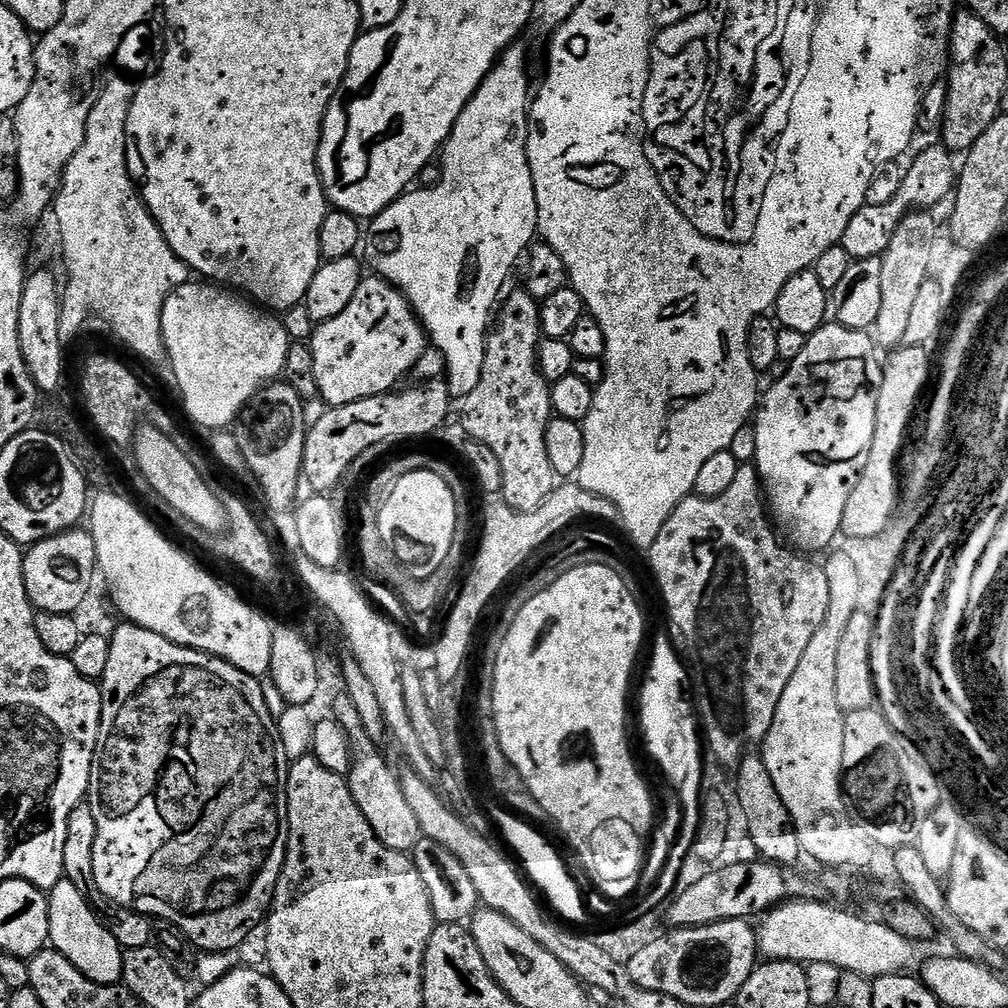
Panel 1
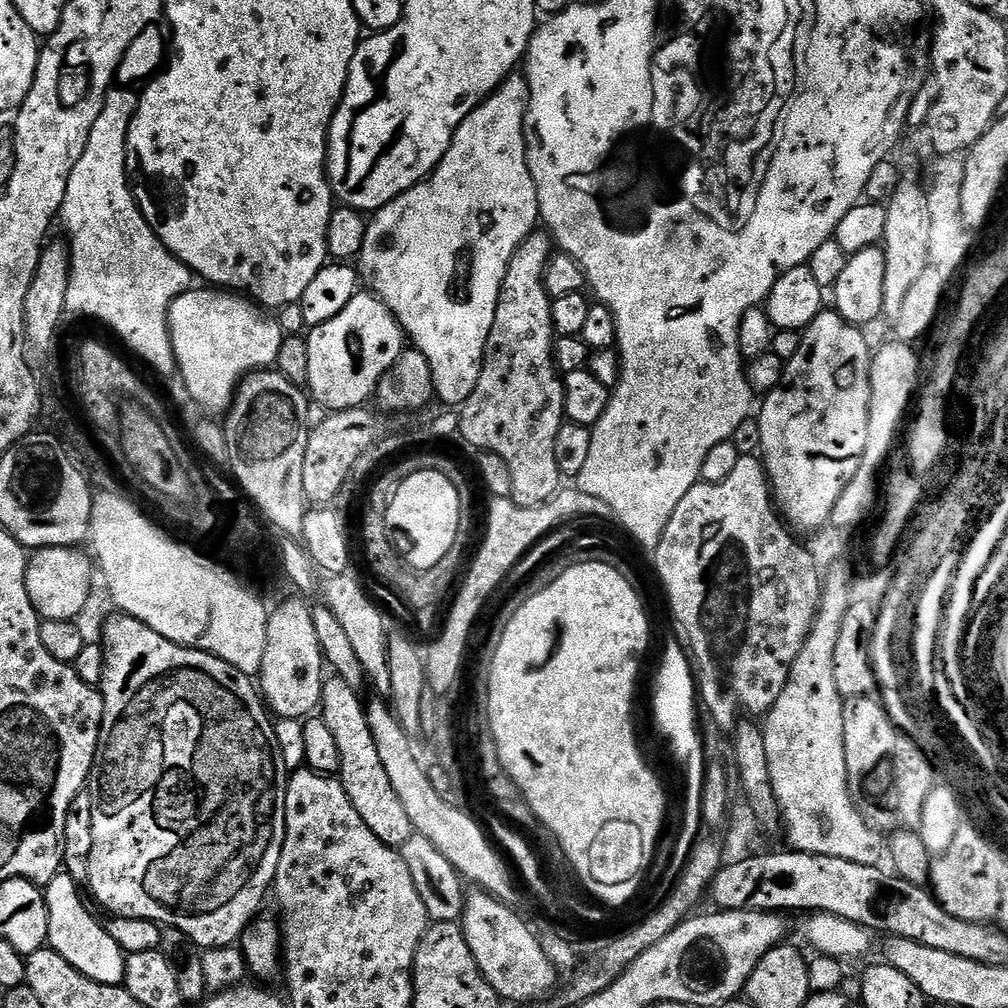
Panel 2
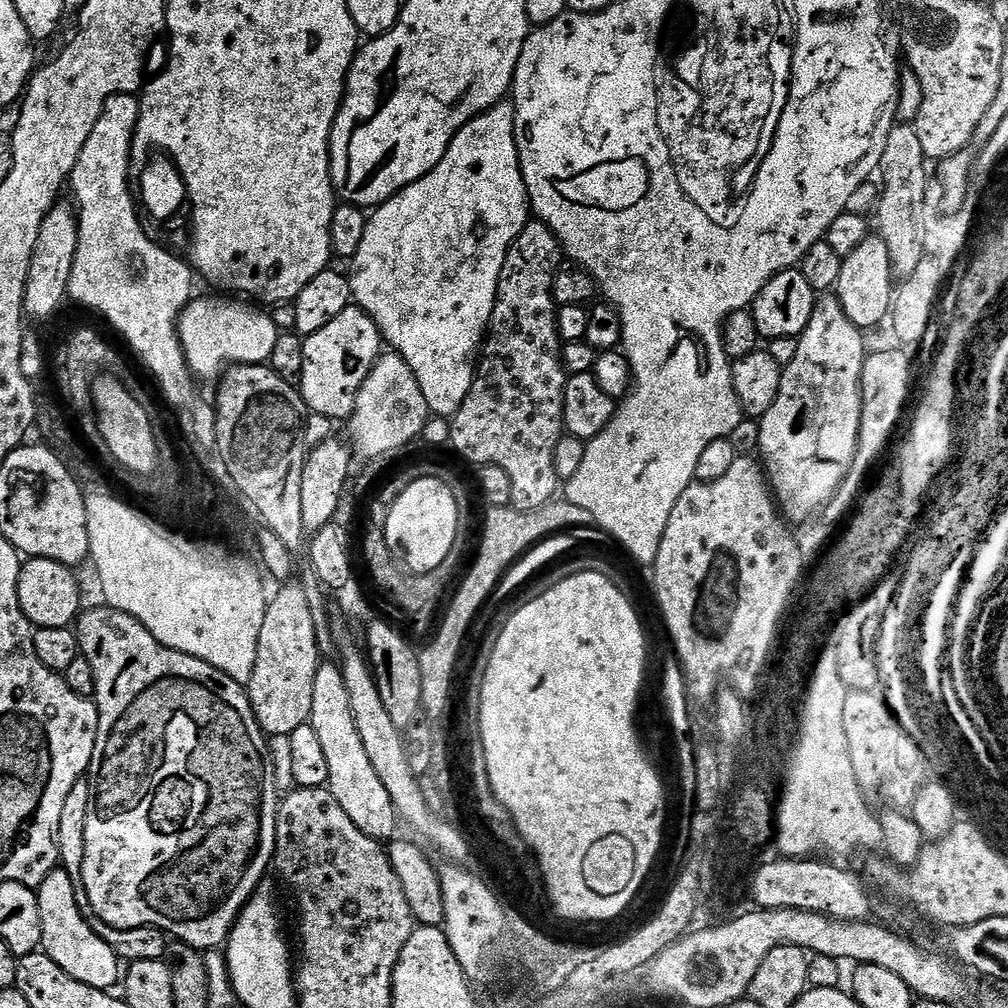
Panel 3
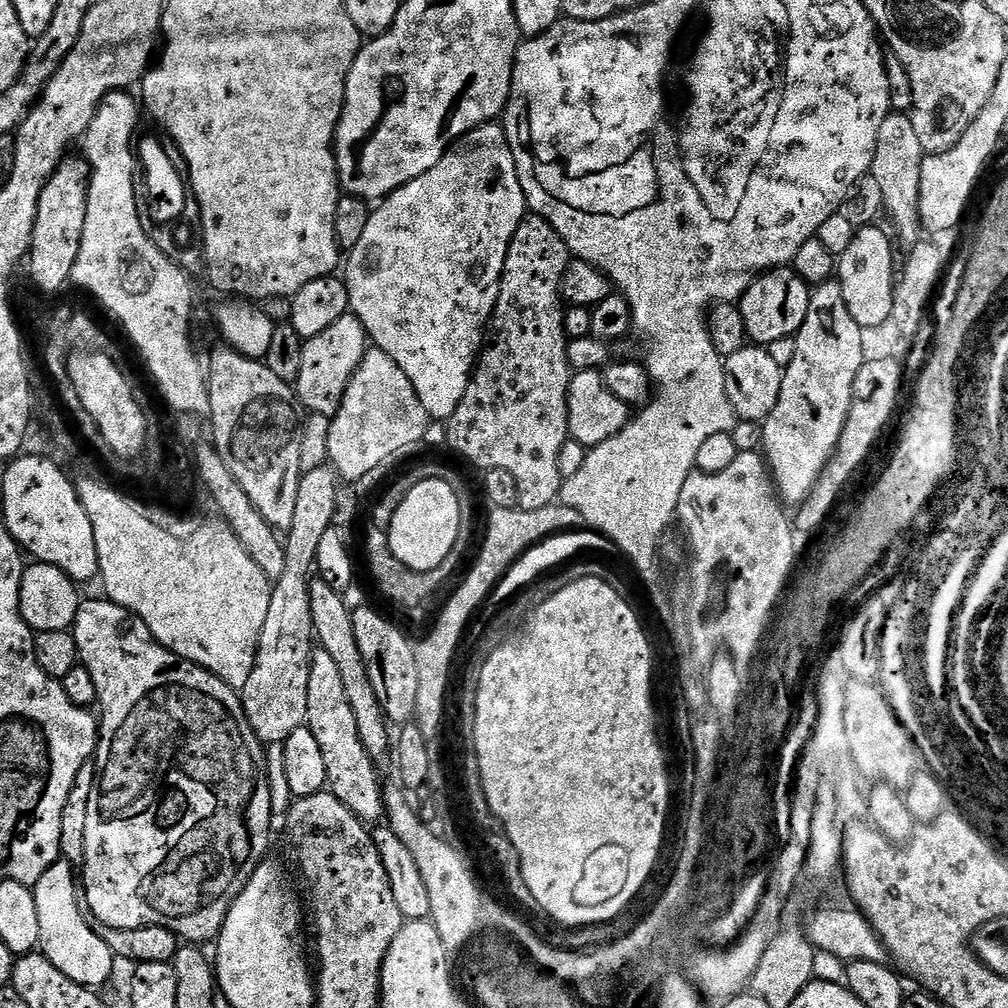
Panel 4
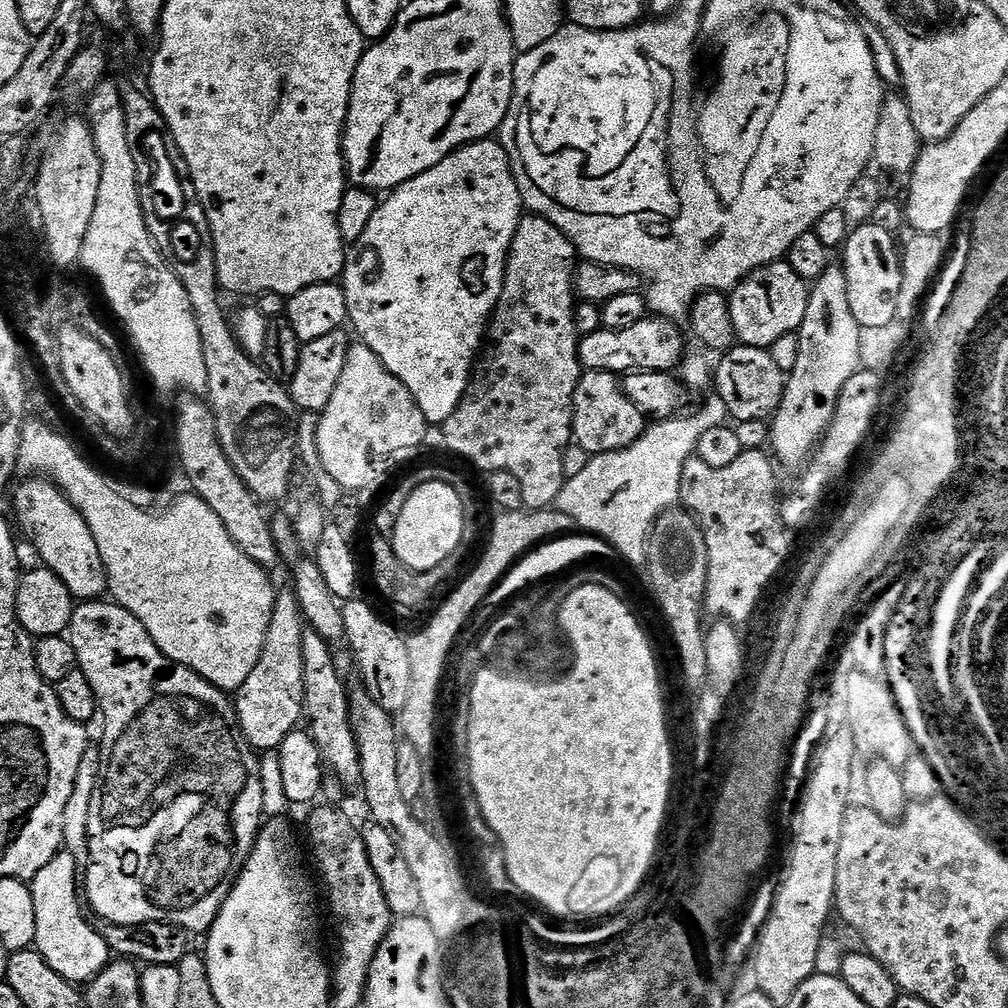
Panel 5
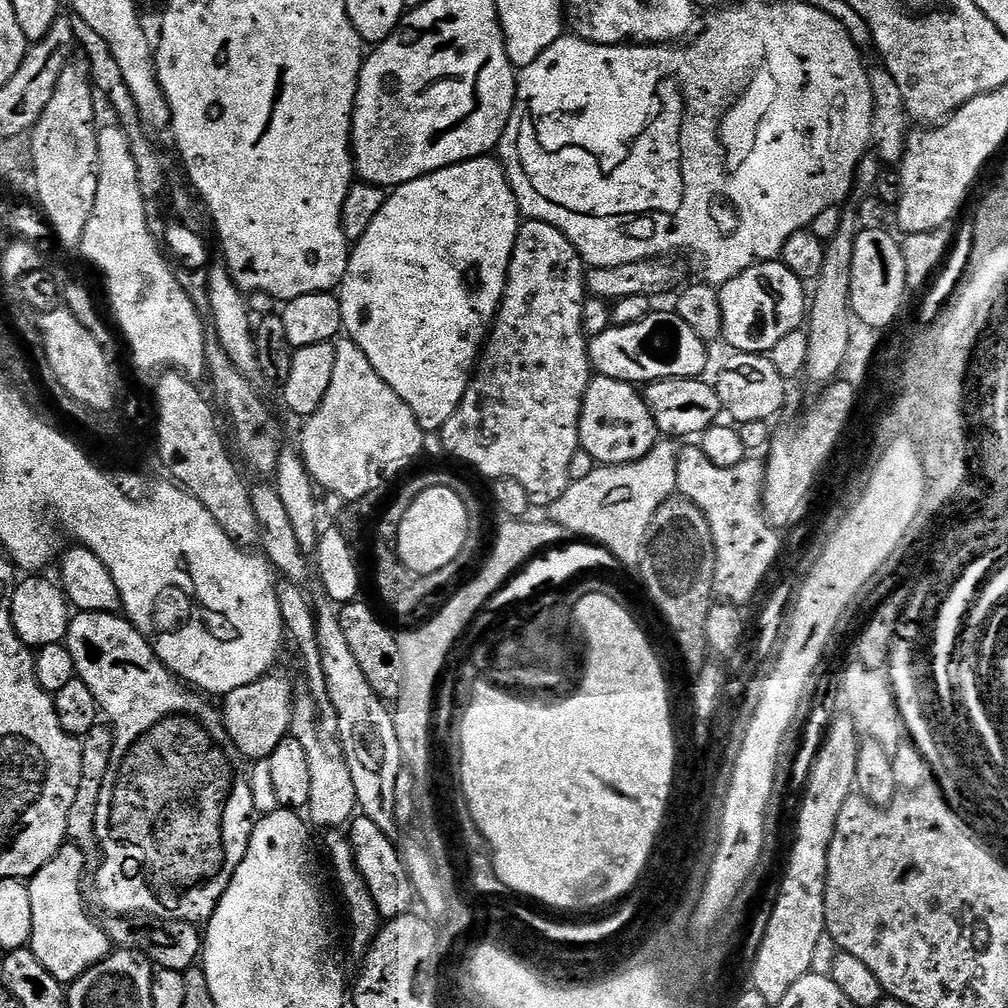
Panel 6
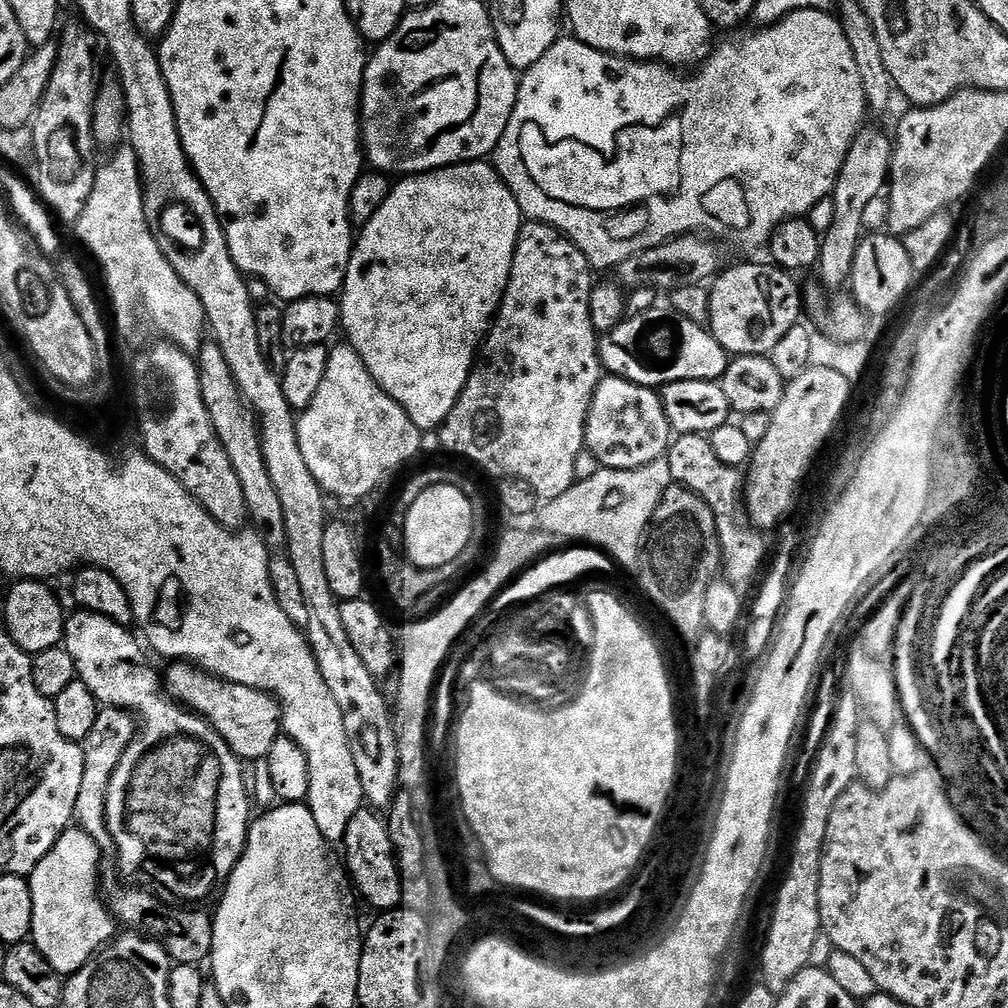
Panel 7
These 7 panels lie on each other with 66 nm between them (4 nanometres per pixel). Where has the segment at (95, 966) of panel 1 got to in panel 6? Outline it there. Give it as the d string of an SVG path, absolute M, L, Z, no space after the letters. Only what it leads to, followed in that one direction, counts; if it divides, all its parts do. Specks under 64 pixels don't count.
M71 842L65 843L64 847L57 852L55 858L50 862L46 862L46 866L42 866L42 870L38 870L35 876L31 877L28 884L28 893L30 894L30 914L32 915L32 939L30 947L34 955L38 958L38 962L42 962L42 966L46 966L46 970L50 970L50 974L54 974L54 978L58 978L58 982L62 985L71 985L72 981L77 980L86 970L90 970L100 960L105 960L110 954L108 948L108 940L110 944L110 936L103 932L94 921L88 917L88 908L84 905L84 892L80 889L80 879L84 876L84 851L83 847L77 846Z

